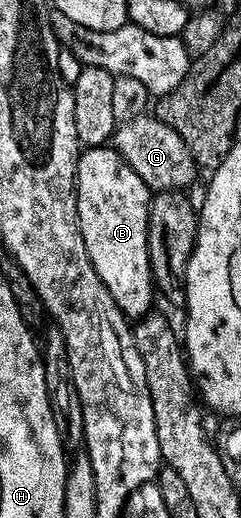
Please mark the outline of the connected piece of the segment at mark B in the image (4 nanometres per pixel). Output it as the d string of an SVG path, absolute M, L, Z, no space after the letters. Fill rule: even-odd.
M89 147L84 150L77 158L77 222L81 228L83 235L83 243L89 252L91 263L95 267L95 271L99 275L99 279L103 279L103 283L107 287L107 291L111 291L111 299L115 299L115 303L121 308L121 312L129 319L140 319L154 308L153 293L155 297L155 282L153 274L149 269L149 204L151 202L151 190L145 185L143 179L132 170L131 166L126 163L124 158L113 147Z

